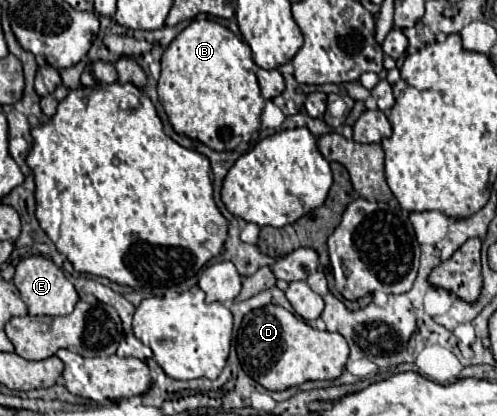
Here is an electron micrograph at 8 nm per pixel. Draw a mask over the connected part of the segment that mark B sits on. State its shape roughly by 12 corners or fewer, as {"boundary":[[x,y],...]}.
{"boundary":[[193,20],[161,56],[173,130],[217,152],[265,106],[251,48]]}

